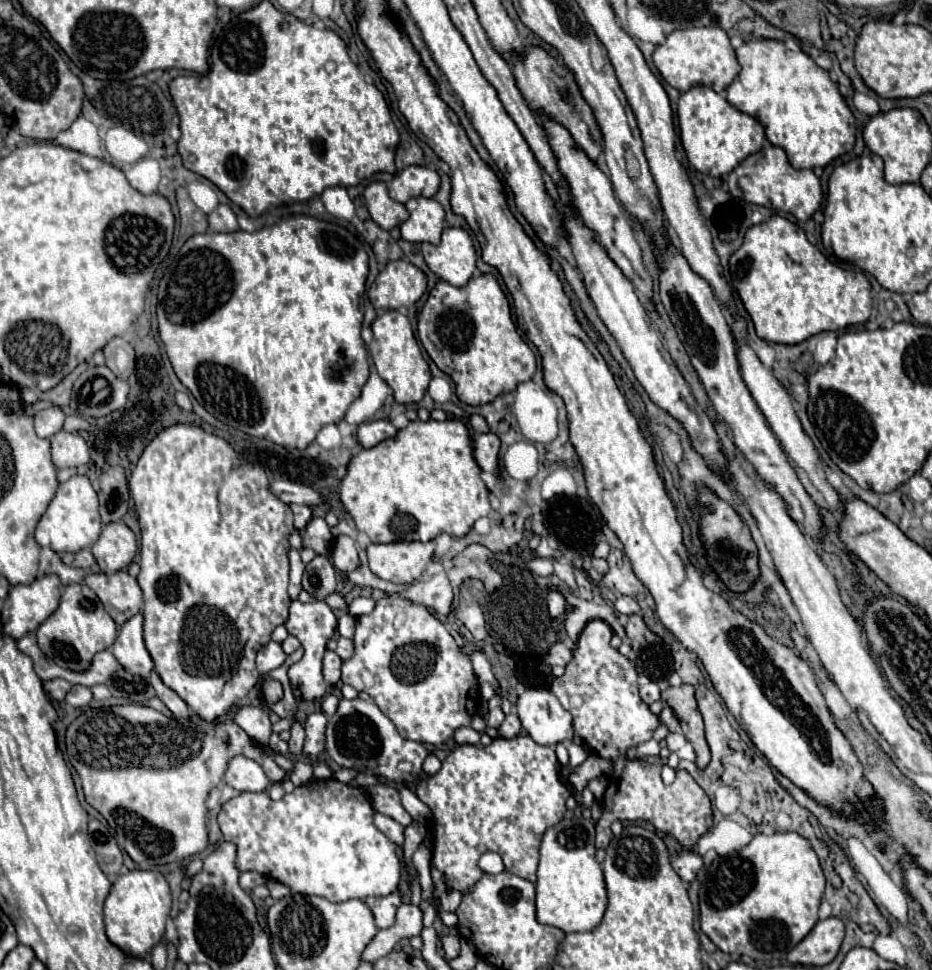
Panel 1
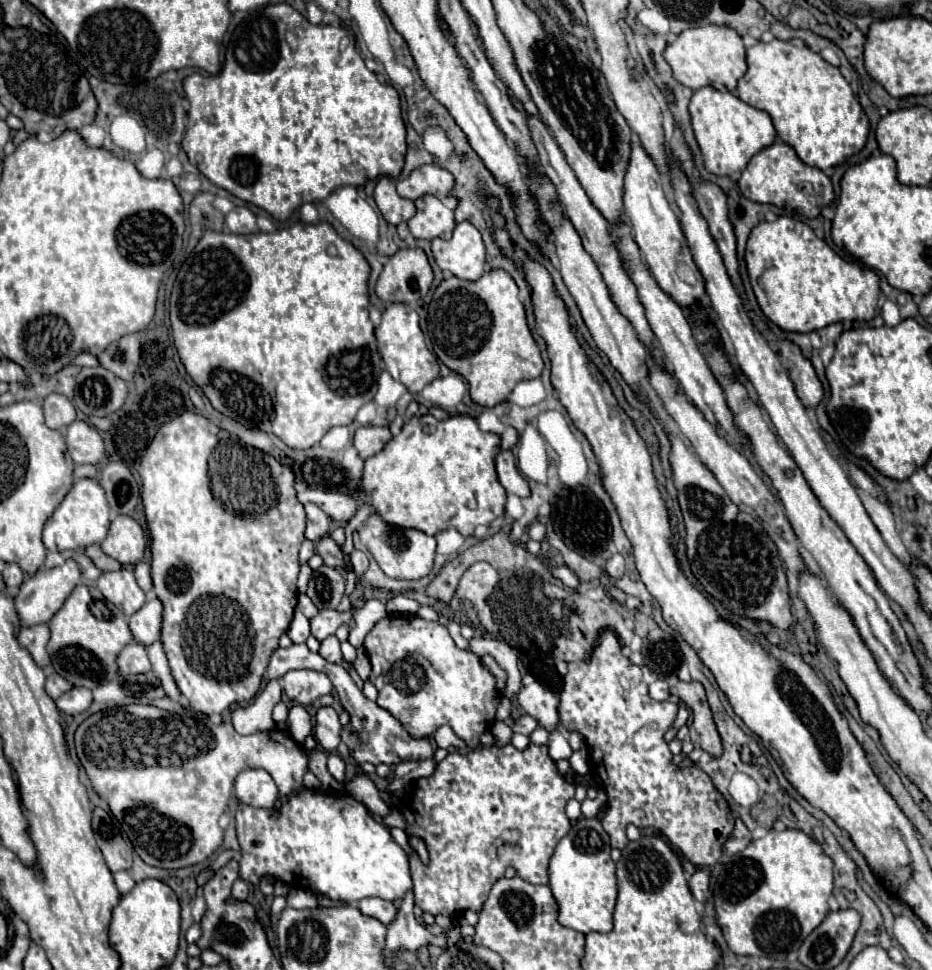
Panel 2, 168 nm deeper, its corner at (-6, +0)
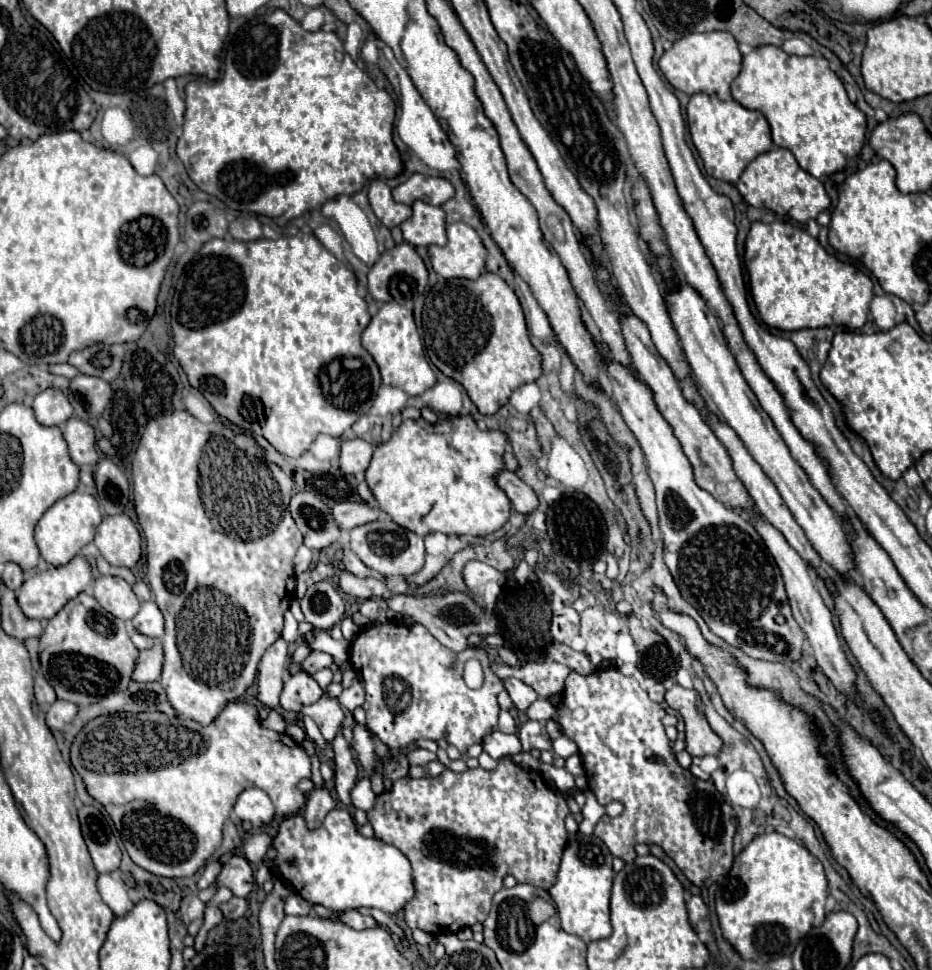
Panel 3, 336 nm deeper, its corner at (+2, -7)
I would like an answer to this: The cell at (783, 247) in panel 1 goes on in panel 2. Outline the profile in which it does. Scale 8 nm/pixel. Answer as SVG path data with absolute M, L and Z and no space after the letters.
M782 215L774 223L768 221L758 223L750 233L744 261L746 261L750 285L754 289L762 313L782 331L810 333L842 321L872 321L876 315L876 303L880 295L878 275L868 267L862 269L856 263L844 261L828 247L826 241L818 239L814 231L798 219Z

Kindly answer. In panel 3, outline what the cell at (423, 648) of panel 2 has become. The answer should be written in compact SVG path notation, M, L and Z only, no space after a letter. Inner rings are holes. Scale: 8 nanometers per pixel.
M390 622L390 626L386 624L386 626L376 626L374 630L360 630L358 636L352 640L352 646L350 646L350 664L358 670L358 674L360 674L362 680L364 680L364 686L366 686L366 702L362 704L362 708L364 708L364 712L366 712L366 728L370 730L370 734L372 734L376 740L380 740L384 746L388 746L388 748L406 748L410 742L414 742L414 740L418 740L418 738L428 738L428 740L434 740L434 742L446 740L448 744L454 744L454 746L464 754L472 744L480 744L486 734L490 734L490 732L494 732L494 730L498 728L500 706L498 706L498 700L496 700L496 698L498 698L498 694L502 692L502 682L500 682L500 678L492 672L492 668L490 668L490 658L488 658L488 654L486 654L482 648L472 648L472 646L468 646L466 650L462 650L462 666L452 666L454 662L456 662L456 654L454 654L452 650L448 650L446 646L442 646L436 638L432 638L432 634L428 634L428 630L426 630L424 626L420 626L420 624L408 626L408 624L404 624L404 622L396 622L396 624ZM470 658L478 658L478 660L482 662L482 668L484 668L486 680L484 680L484 684L482 684L478 690L468 688L468 686L464 684L464 678L462 678L464 662L470 660Z

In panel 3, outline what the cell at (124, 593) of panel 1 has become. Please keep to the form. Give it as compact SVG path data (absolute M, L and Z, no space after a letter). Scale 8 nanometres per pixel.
M116 576L96 578L94 598L104 610L108 610L120 620L132 620L140 610L140 602L132 592L132 586Z

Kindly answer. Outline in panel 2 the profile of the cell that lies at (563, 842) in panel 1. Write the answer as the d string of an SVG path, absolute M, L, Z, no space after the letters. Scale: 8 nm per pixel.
M580 817L572 821L572 829L556 845L550 859L550 889L558 903L558 923L580 933L608 933L612 929L612 913L616 905L616 875L610 859L608 835L600 821Z

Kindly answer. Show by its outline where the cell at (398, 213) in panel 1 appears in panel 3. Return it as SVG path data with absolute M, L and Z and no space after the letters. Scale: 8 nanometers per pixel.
M372 180L370 190L368 190L368 198L370 198L370 206L372 206L374 214L380 218L380 222L386 228L400 226L412 214L410 206L394 202L390 188L382 180Z

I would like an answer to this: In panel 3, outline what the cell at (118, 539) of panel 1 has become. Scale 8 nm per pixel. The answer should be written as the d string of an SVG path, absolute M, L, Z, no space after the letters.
M126 514L106 516L96 528L94 544L112 566L132 568L142 556L142 538Z

